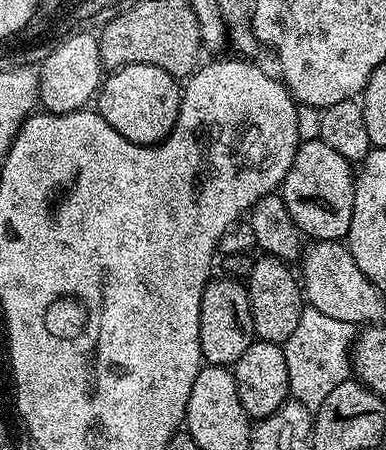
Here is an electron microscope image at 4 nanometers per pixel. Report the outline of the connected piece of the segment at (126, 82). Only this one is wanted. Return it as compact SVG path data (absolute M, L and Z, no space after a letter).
M128 64L102 79L95 108L116 132L123 134L123 138L136 144L160 144L175 126L182 91L178 77L167 74L167 70L159 66Z

